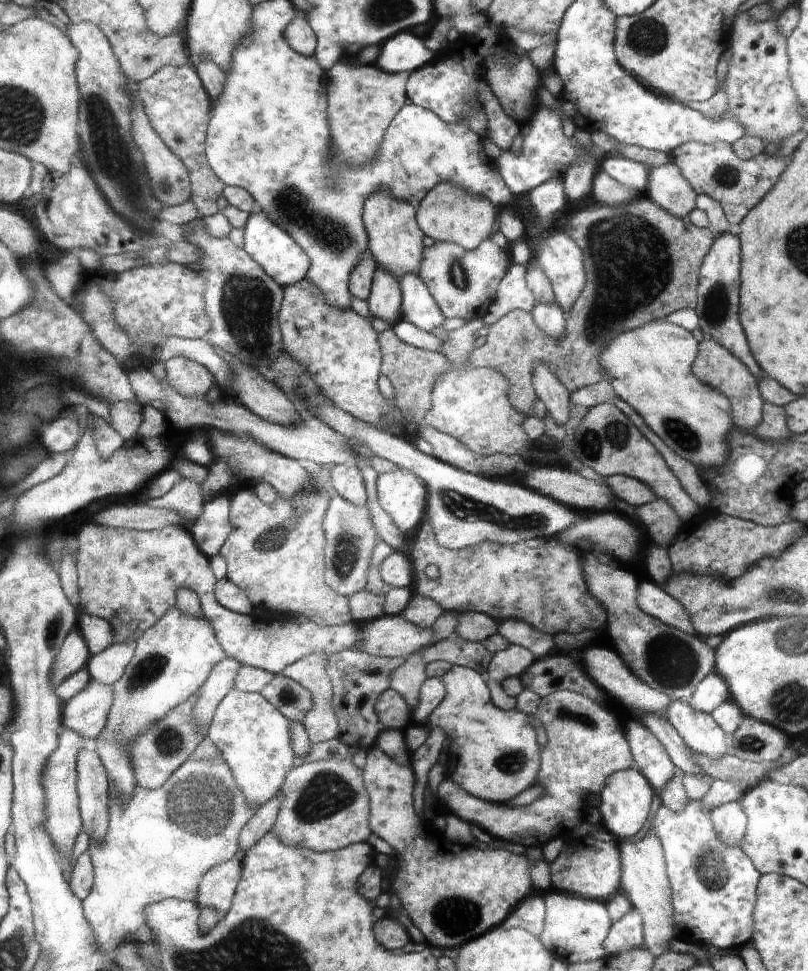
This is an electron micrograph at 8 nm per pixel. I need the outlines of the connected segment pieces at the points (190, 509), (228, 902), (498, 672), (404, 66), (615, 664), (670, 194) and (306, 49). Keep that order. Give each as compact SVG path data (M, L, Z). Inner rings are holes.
M184 478L174 490L170 491L170 494L166 494L164 498L148 500L146 504L169 509L176 508L180 514L184 514L184 518L198 522L200 516L204 514L207 501L203 486L200 486L196 480Z
M240 850L234 860L214 868L198 888L198 901L201 909L216 908L218 912L229 914L233 911L234 896L241 880L242 860L245 854Z
M509 645L506 650L496 653L485 673L490 700L502 710L512 710L518 701L502 690L502 681L510 677L520 677L526 668L535 662L530 650L518 645Z
M402 32L380 46L380 54L373 65L388 74L400 74L425 66L433 57L434 52L422 40L410 32Z
M599 642L586 647L582 650L580 656L582 656L582 664L586 666L586 672L589 673L589 676L601 688L604 688L606 692L610 692L611 696L618 696L618 700L624 700L624 705L628 707L636 706L636 708L642 708L642 710L654 710L654 712L665 716L664 708L670 702L670 698L666 694L653 690L642 680L632 675L616 652L608 649L606 646L601 646Z
M668 162L663 166L658 166L649 170L649 184L646 184L645 197L650 199L664 209L670 216L685 219L691 211L697 209L697 194L694 193L692 186L685 180L684 174L678 169L676 164Z
M294 6L294 20L286 28L284 36L294 52L301 53L302 56L316 55L317 36L313 33L313 28L304 10Z

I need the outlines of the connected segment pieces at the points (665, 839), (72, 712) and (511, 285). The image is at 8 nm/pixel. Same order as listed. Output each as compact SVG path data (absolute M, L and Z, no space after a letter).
M688 799L680 812L661 804L644 832L654 832L664 850L677 936L718 950L750 942L761 872L739 846L730 848L721 842L713 828L712 813L702 808L701 800Z
M93 679L88 690L66 703L64 727L78 730L94 745L108 725L115 697L114 685Z
M511 263L509 271L502 278L497 301L489 309L488 314L482 316L481 320L485 324L492 325L496 320L500 320L502 316L506 316L508 312L515 309L532 314L536 300L534 300L534 294L526 286L526 272L526 266Z

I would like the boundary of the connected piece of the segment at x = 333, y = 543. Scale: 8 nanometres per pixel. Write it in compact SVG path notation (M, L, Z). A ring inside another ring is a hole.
M334 496L330 500L328 515L324 516L324 582L334 594L344 596L346 599L365 591L368 586L369 565L372 563L373 551L380 541L379 536L370 520L368 506L350 504L342 496Z

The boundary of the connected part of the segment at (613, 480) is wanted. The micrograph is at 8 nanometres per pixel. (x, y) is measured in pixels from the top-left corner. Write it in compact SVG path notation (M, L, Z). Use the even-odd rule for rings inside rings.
M613 475L604 478L604 484L619 500L625 501L632 508L654 501L656 496L646 484L625 475Z

